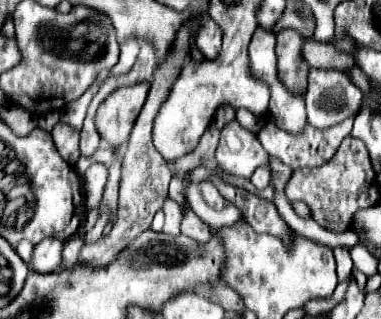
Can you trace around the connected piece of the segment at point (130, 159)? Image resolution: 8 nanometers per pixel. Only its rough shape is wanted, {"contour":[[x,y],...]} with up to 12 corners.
{"contour":[[183,29],[155,69],[123,151],[119,211],[77,263],[105,267],[147,231],[167,199],[169,163],[153,147],[157,109],[189,55]]}

